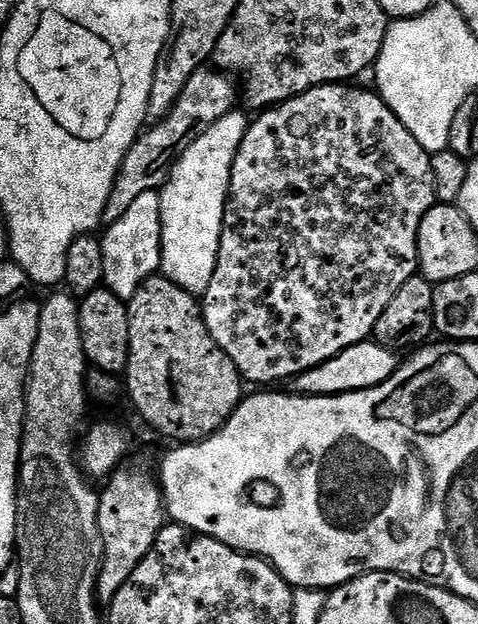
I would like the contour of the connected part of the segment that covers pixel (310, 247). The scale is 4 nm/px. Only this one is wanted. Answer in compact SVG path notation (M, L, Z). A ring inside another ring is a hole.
M328 83L324 87L315 87L306 93L296 95L293 99L287 99L279 107L271 108L263 112L259 117L253 118L248 132L244 135L242 145L234 157L232 176L228 186L228 203L224 206L224 228L220 238L218 261L214 269L214 277L210 277L210 285L204 290L202 296L202 310L204 312L204 324L210 329L214 341L226 353L226 357L230 357L230 361L234 361L234 365L240 371L241 380L247 381L249 384L251 384L250 382L276 383L279 379L295 380L296 376L306 373L326 361L330 361L338 353L342 353L354 345L365 342L371 336L378 317L382 317L382 309L386 309L386 305L390 305L390 297L394 297L394 293L398 293L398 289L402 289L402 285L406 285L406 281L410 281L410 277L417 274L420 265L420 258L418 257L418 229L422 225L422 217L426 217L428 210L437 204L436 190L434 189L434 173L432 172L432 156L429 155L426 149L422 149L422 145L418 145L418 141L414 141L414 137L410 137L410 129L406 129L406 125L402 125L402 121L398 121L396 114L384 104L383 99L380 98L375 90L363 91L360 87L352 86L356 85Z

